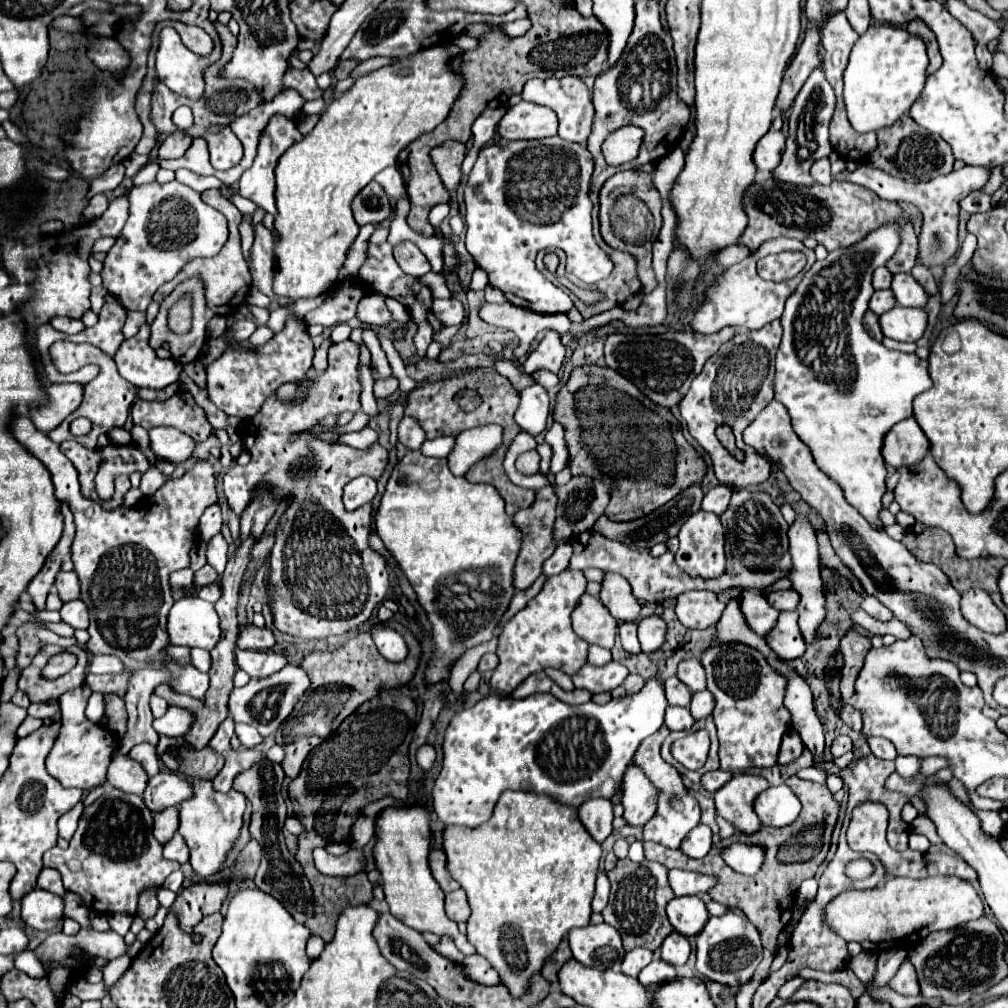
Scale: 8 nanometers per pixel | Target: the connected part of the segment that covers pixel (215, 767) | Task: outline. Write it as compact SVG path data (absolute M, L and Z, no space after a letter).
M160 737L158 743L158 757L162 763L184 777L198 777L198 779L214 779L220 769L224 767L224 757L218 755L210 745L204 749L192 749L184 741L184 737Z

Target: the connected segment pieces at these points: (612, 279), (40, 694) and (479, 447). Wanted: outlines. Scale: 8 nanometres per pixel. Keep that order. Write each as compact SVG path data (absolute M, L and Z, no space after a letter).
M608 245L604 247L604 251L608 253L608 257L612 257L614 269L612 269L608 279L600 281L596 285L596 289L600 287L600 291L606 293L606 299L602 303L598 303L594 309L586 309L586 305L574 297L574 305L582 313L582 317L592 317L592 315L604 313L604 311L608 311L612 307L618 307L630 295L640 291L640 281L636 277L636 259L630 253L608 249Z
M54 645L44 647L34 657L34 661L22 671L20 681L18 681L18 689L24 691L30 697L32 703L46 703L46 701L52 701L52 699L60 699L60 695L64 695L66 691L76 689L76 687L80 687L84 683L86 667L88 667L86 651L80 645L72 645L72 647L68 647L68 651L78 657L78 663L76 663L76 667L70 673L66 673L66 675L62 675L58 679L48 681L48 679L40 677L42 667L54 655Z
M484 425L462 431L446 457L448 467L454 475L464 475L476 461L488 457L502 441L500 425Z

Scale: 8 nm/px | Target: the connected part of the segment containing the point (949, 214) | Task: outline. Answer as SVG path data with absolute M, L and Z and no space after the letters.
M862 163L854 173L842 171L838 175L834 175L836 181L850 181L856 183L860 187L868 187L874 193L878 193L880 199L888 199L888 201L910 201L914 203L920 213L922 213L922 231L918 235L918 263L928 265L930 269L936 269L940 265L946 265L946 261L954 259L958 253L958 211L960 211L960 199L964 199L966 195L970 195L972 191L978 191L984 187L984 183L988 181L990 169L984 167L962 167L960 171L952 171L950 175L944 177L936 177L932 181L926 183L908 183L908 181L900 181L896 177L890 177L888 173L868 167L866 163Z

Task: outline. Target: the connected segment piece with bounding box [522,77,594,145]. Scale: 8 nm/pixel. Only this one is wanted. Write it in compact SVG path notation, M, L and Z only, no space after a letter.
M564 77L564 79L530 79L524 85L522 91L522 99L536 103L536 105L544 105L550 107L556 115L558 115L558 135L566 141L574 141L574 143L586 143L588 135L590 135L590 127L592 127L592 119L594 119L594 107L592 107L592 99L590 99L590 91L588 87L576 79L576 77Z

